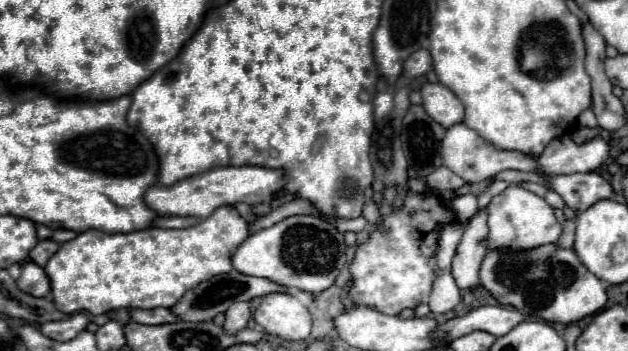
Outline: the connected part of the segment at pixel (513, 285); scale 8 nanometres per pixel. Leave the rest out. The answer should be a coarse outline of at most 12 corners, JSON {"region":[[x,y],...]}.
{"region":[[488,249],[498,303],[564,325],[606,305],[572,249]]}

